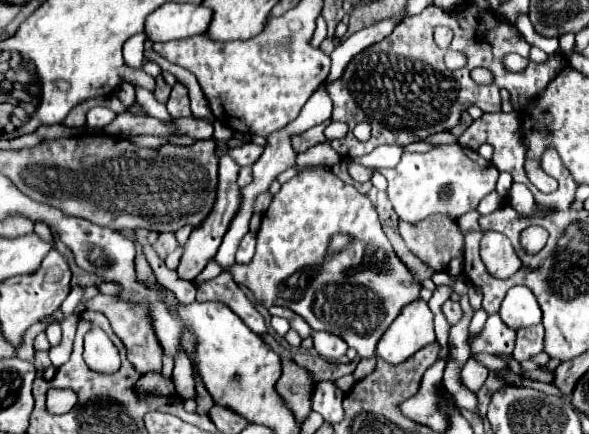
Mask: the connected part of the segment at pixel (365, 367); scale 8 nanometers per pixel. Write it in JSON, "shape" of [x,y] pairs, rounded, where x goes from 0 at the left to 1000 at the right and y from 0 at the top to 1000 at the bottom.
{"shape":[[[630,823],[630,827],[613,827],[613,832],[606,836],[599,864],[603,864],[603,873],[610,878],[610,873],[616,873],[620,864],[626,864],[633,850],[637,850],[637,823]]]}

